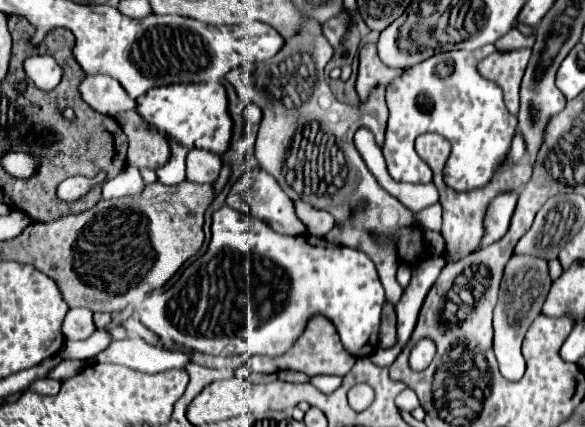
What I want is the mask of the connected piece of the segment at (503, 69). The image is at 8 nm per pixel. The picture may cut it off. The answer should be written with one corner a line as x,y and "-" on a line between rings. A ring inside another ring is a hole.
517,48
511,52
493,52
479,62
479,72
501,86
505,92
505,105
516,115
519,111
519,92
523,72
531,58
531,48

